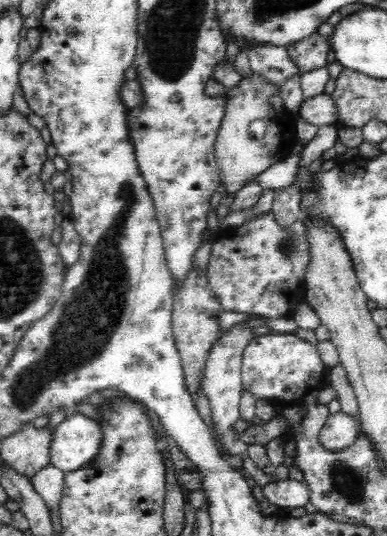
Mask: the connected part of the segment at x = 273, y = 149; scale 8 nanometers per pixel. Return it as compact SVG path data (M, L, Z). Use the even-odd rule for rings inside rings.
M253 72L248 77L242 77L237 87L226 94L226 108L221 120L214 152L217 156L218 183L221 185L222 195L228 193L231 199L248 181L254 180L256 175L263 173L289 155L296 142L294 118L283 105L283 99L275 84L265 82L259 74ZM255 119L266 121L264 138L256 140L249 137L247 131L249 123Z

